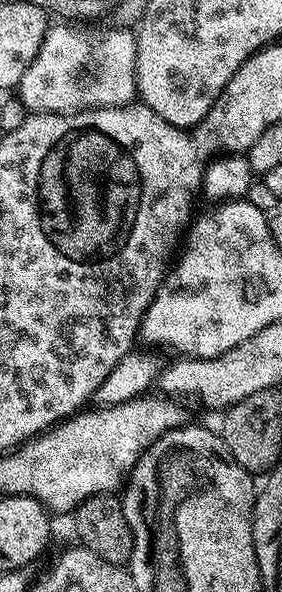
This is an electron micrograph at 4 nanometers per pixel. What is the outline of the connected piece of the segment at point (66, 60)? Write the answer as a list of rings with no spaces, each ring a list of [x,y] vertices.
[[[58,22],[47,27],[44,42],[32,58],[24,78],[20,78],[16,98],[26,107],[27,113],[83,112],[89,108],[123,108],[138,96],[136,86],[136,42],[129,27],[98,28],[102,26],[75,26]]]

